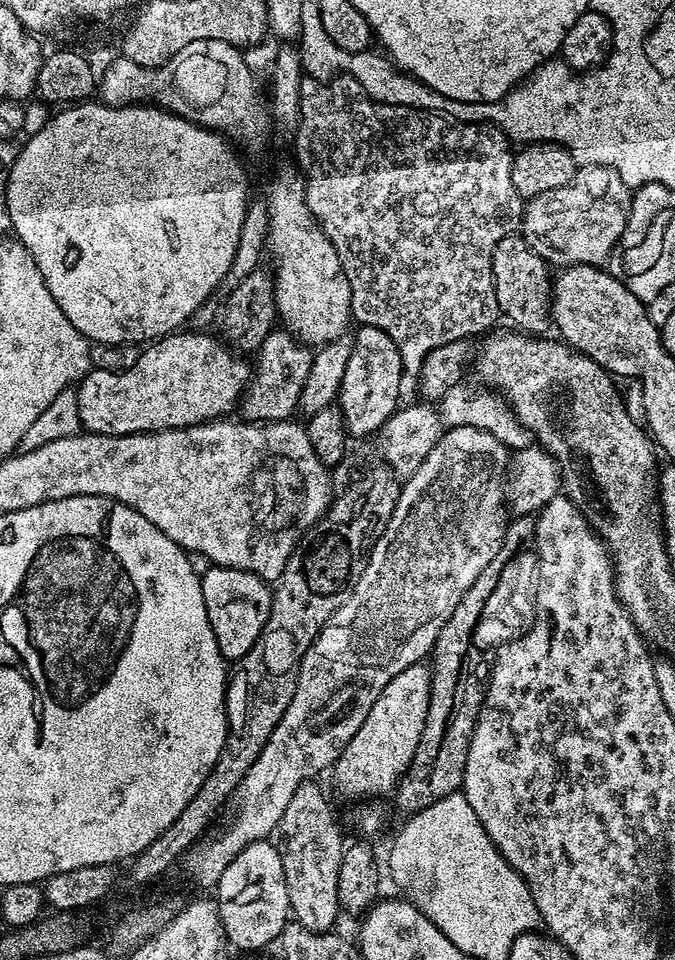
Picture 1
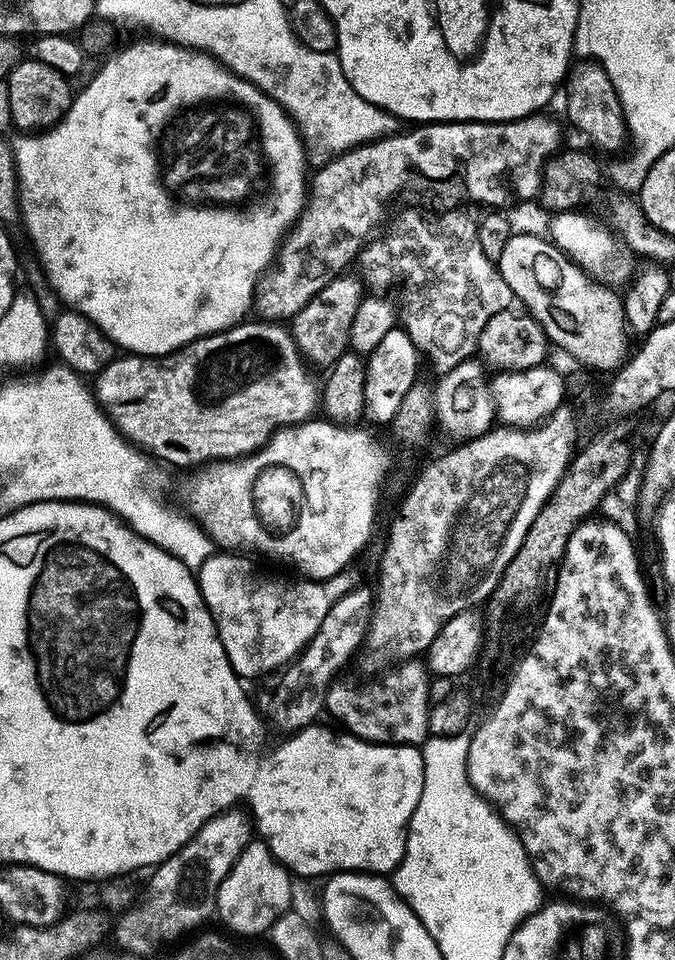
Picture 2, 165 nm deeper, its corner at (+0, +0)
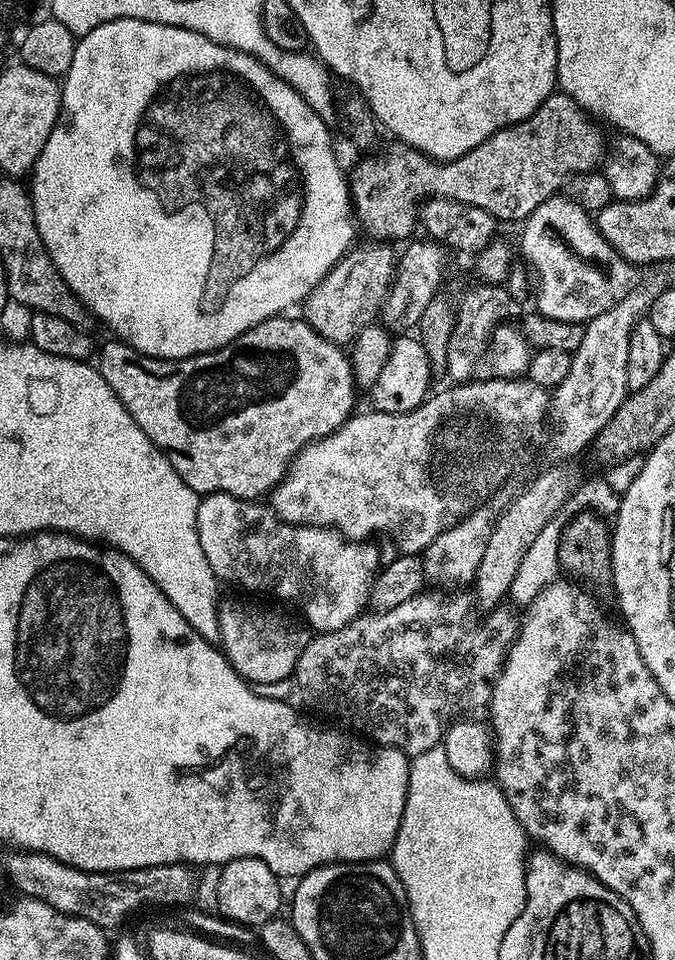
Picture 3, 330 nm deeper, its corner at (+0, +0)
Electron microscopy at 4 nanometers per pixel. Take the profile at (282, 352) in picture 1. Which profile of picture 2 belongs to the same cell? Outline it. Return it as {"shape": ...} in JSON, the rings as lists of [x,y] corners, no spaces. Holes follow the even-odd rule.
{"shape":[[[345,274],[331,280],[317,296],[306,302],[306,306],[302,306],[302,310],[298,310],[298,314],[290,321],[292,338],[300,349],[301,357],[309,365],[321,364],[321,369],[327,370],[334,362],[338,362],[338,358],[342,358],[344,352],[349,351],[350,325],[354,322],[355,311],[366,295],[365,285],[353,276]]]}

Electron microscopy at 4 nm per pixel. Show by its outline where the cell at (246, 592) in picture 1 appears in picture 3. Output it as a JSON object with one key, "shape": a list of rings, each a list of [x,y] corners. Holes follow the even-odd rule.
{"shape":[[[224,600],[218,604],[220,614],[220,638],[219,647],[222,649],[228,661],[232,663],[232,669],[253,686],[269,684],[270,682],[282,682],[288,680],[296,671],[296,663],[302,654],[302,650],[308,644],[310,636],[303,627],[291,624],[284,616],[271,612],[268,608],[259,608],[256,604],[247,604],[244,600]]]}

